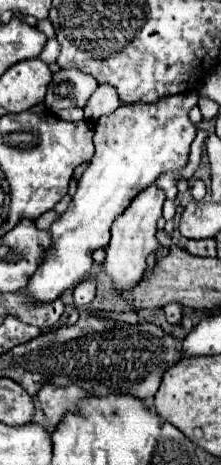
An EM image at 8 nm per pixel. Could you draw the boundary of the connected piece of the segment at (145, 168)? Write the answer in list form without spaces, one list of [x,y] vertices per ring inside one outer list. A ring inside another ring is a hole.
[[[183,92],[165,96],[155,104],[139,102],[119,106],[115,112],[97,120],[91,164],[83,172],[67,212],[51,224],[49,234],[53,244],[45,250],[39,268],[23,288],[35,304],[51,304],[65,290],[75,288],[91,270],[93,252],[109,244],[111,224],[127,210],[133,198],[149,188],[161,174],[177,172],[187,166],[189,148],[197,134],[195,124],[187,118],[193,106],[197,106],[195,92]]]

